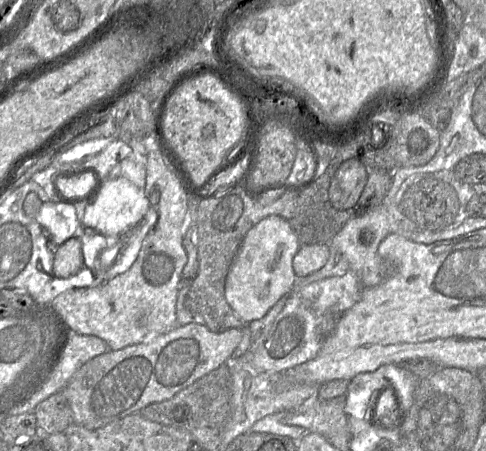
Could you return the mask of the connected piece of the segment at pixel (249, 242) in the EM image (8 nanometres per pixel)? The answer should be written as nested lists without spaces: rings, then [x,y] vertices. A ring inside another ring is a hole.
[[[270,215],[262,219],[247,232],[225,282],[226,300],[244,322],[250,323],[253,320],[261,319],[281,297],[289,294],[294,289],[296,275],[292,262],[299,248],[300,242],[289,222],[278,215]]]

